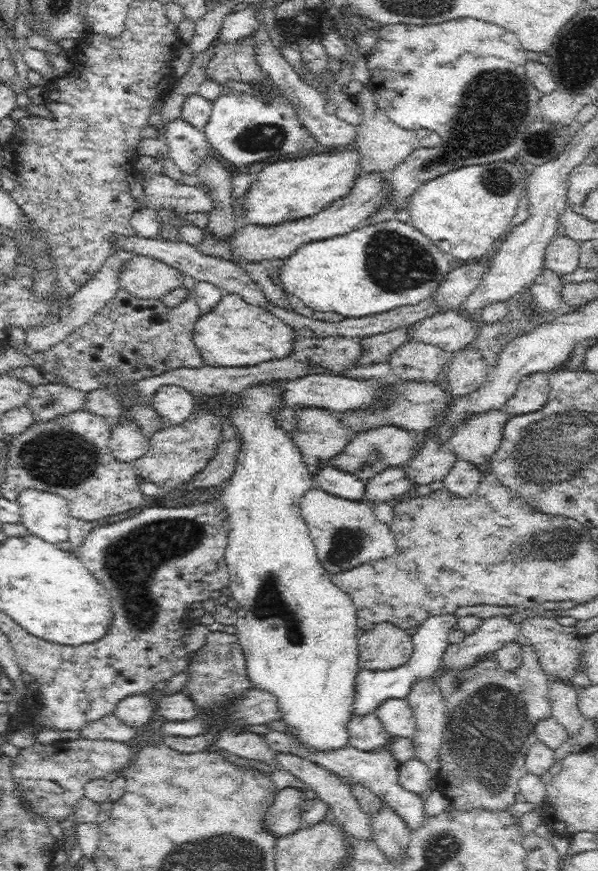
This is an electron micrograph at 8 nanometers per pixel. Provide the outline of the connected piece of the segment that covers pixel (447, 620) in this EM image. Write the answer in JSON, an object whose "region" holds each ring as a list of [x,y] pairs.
{"region":[[[442,613],[438,616],[427,618],[419,627],[416,634],[412,635],[414,643],[413,654],[405,664],[392,670],[358,670],[356,675],[356,692],[354,692],[354,714],[367,715],[375,710],[389,698],[405,698],[414,682],[422,678],[435,677],[441,671],[443,655],[448,649],[448,632],[457,623],[453,613]]]}

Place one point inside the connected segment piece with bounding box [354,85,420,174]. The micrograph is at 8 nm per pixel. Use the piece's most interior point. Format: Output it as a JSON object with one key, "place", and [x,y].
{"place":[382,144]}

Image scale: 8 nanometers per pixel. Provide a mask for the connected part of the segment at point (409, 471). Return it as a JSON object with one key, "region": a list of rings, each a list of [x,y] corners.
{"region":[[[429,436],[417,453],[403,464],[402,469],[412,484],[419,486],[437,480],[443,481],[457,459],[456,454],[452,453],[445,443]]]}

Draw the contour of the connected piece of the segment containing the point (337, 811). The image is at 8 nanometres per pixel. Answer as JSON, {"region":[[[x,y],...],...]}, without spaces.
{"region":[[[278,752],[274,756],[274,760],[277,764],[280,764],[284,770],[288,770],[288,772],[292,773],[298,780],[307,784],[307,788],[314,790],[314,792],[317,793],[318,799],[321,799],[328,805],[326,821],[342,827],[342,831],[346,832],[353,840],[373,838],[372,825],[370,825],[371,815],[364,812],[362,807],[359,806],[359,798],[357,797],[356,791],[350,788],[350,785],[348,785],[348,782],[346,782],[343,777],[335,775],[323,766],[304,757],[290,753]]]}

